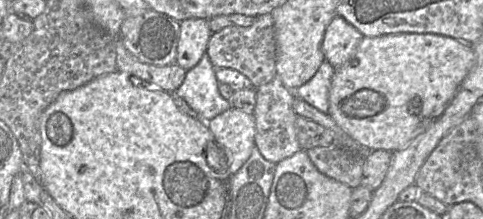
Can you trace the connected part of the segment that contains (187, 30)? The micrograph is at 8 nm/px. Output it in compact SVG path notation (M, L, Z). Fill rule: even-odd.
M192 18L181 21L176 63L186 71L194 68L206 53L212 34L209 20Z

